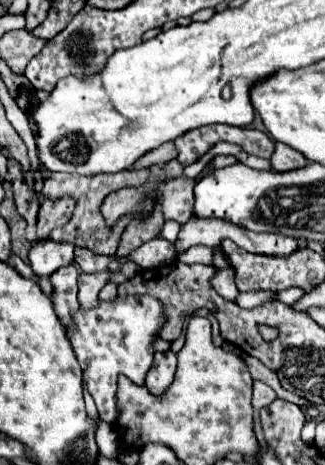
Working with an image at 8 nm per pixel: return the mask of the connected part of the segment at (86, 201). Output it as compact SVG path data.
M141 168L141 170L125 170L125 172L117 172L117 174L93 174L93 176L83 176L83 174L63 174L63 172L55 172L51 174L45 182L43 182L43 190L41 194L45 198L61 198L61 196L71 196L75 198L75 210L71 220L63 226L63 228L55 228L51 232L51 240L55 242L69 242L73 246L81 246L81 248L89 248L95 254L105 254L105 256L115 256L117 246L121 242L123 230L127 228L127 224L135 218L133 214L125 214L117 220L115 226L107 226L103 214L101 214L101 204L105 200L105 196L109 192L121 190L125 186L135 186L141 188L149 178L149 168Z

